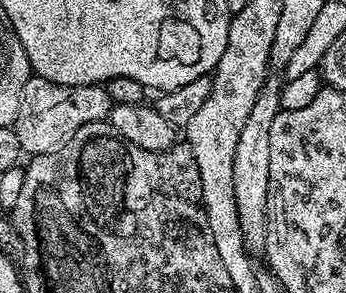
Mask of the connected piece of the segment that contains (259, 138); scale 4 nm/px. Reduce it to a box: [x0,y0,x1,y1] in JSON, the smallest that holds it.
[234,78,282,253]

